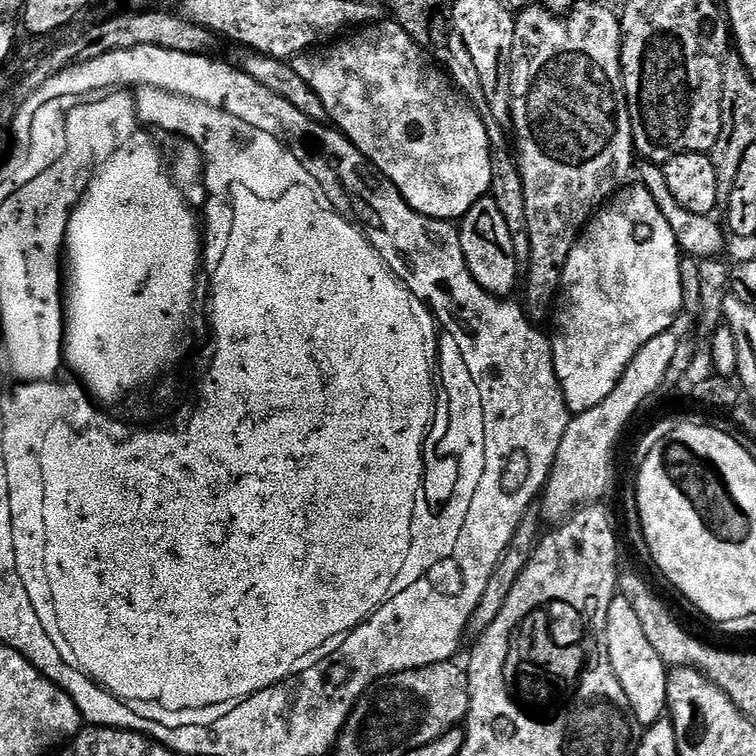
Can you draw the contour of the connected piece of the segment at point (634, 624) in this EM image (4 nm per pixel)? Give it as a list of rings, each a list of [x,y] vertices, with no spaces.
[[[617,594],[610,602],[610,610],[606,614],[606,642],[610,654],[610,666],[622,682],[622,690],[626,690],[626,698],[630,698],[630,706],[641,726],[649,726],[658,722],[668,712],[668,674],[670,668],[658,656],[658,650],[650,646],[650,638],[646,638],[646,630],[642,630],[642,622],[638,622],[638,614],[634,614],[634,606],[625,596]]]

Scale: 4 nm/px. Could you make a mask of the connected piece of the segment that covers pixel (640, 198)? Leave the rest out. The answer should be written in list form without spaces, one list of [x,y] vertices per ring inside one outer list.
[[[639,182],[629,183],[621,188],[584,225],[584,231],[580,233],[580,237],[576,239],[574,246],[570,250],[570,258],[566,258],[566,266],[564,267],[558,293],[558,303],[554,308],[556,329],[550,332],[554,370],[556,371],[556,377],[560,383],[564,400],[568,404],[569,413],[585,412],[594,406],[598,406],[598,402],[609,399],[614,386],[620,381],[621,374],[624,373],[626,366],[634,358],[634,354],[638,354],[638,350],[642,350],[642,346],[646,346],[646,342],[650,342],[650,338],[658,338],[658,334],[667,332],[673,327],[672,323],[675,322],[676,315],[681,314],[684,307],[682,274],[680,273],[681,259],[680,244],[674,236],[674,230],[670,230],[670,222],[666,222],[666,214],[662,214],[662,210],[658,208],[658,202],[654,202],[654,194],[650,194],[650,190],[646,190],[644,185]]]

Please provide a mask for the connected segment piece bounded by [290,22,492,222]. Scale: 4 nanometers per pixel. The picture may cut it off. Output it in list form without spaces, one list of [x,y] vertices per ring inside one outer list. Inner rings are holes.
[[[395,22],[380,23],[369,23],[367,26],[353,31],[343,38],[329,43],[327,46],[317,46],[309,51],[301,52],[300,55],[292,57],[290,63],[294,66],[294,70],[298,70],[298,75],[313,88],[314,94],[318,94],[318,98],[322,98],[322,104],[326,106],[331,123],[344,133],[344,137],[376,169],[382,174],[386,174],[386,178],[390,178],[390,182],[394,182],[394,186],[400,191],[402,198],[410,207],[418,210],[422,215],[429,216],[435,220],[459,221],[470,210],[470,206],[474,206],[474,202],[478,202],[484,196],[489,195],[492,187],[490,182],[490,158],[492,157],[492,151],[488,141],[488,125],[485,117],[468,101],[464,93],[452,83],[448,73],[433,63],[428,53],[417,46],[414,38],[410,38],[410,34],[406,34],[406,30],[402,30],[400,24]]]

